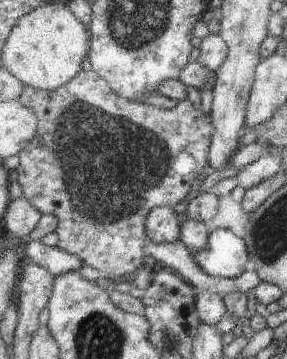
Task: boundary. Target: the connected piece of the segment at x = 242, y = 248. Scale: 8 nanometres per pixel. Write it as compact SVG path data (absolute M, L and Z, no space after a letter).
M217 229L209 235L207 249L193 253L199 269L211 277L237 278L245 272L249 261L247 239L241 239L233 231Z

